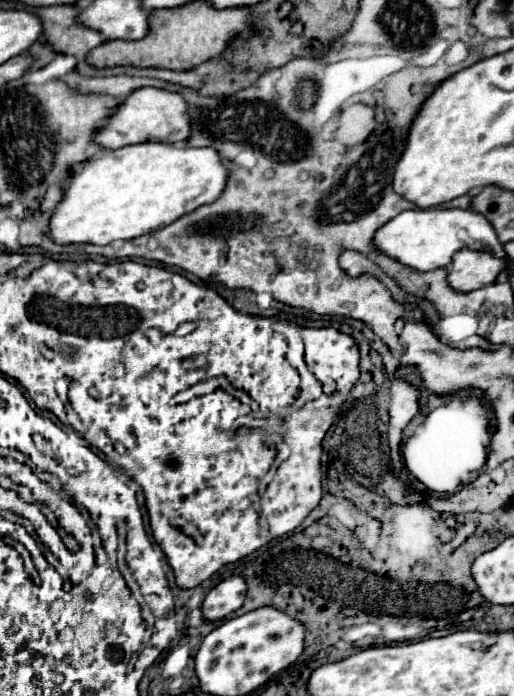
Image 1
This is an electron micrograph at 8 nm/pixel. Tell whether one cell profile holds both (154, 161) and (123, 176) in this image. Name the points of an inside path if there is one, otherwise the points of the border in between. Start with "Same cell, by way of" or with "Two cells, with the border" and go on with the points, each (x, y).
Same cell, by way of (140, 172)

